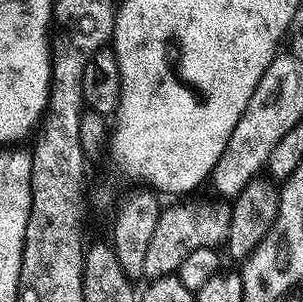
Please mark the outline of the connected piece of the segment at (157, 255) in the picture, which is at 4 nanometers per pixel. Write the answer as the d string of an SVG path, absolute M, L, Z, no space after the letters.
M180 199L177 205L172 205L161 212L158 219L158 227L154 227L154 235L150 238L150 247L146 250L146 267L144 277L155 279L157 277L171 277L179 269L182 259L190 255L190 251L198 251L198 247L220 247L227 242L230 231L231 204L224 199L216 201L188 201L192 199Z

